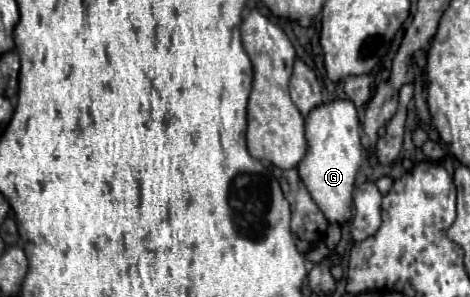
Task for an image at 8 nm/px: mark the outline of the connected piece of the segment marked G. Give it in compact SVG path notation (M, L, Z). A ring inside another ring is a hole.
M334 100L314 108L306 116L306 154L298 164L300 178L312 200L330 224L348 224L352 220L352 192L364 152L360 142L360 122L356 106L350 100Z

